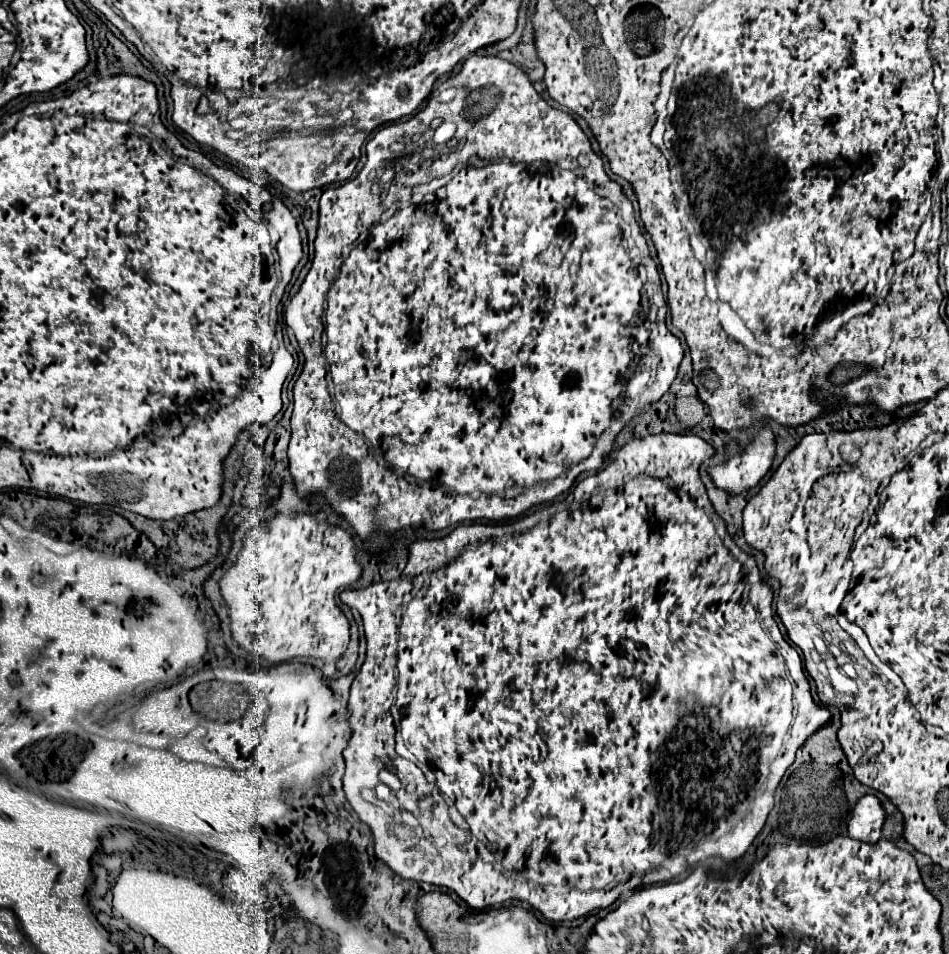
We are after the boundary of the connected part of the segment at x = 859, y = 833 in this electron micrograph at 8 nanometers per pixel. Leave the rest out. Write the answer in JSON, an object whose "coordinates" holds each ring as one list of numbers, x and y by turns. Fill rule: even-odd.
{"coordinates":[[865,794,857,800,853,808,853,816,849,820,849,836,861,842,877,842,881,838,881,826,885,820,885,812,877,796]]}

